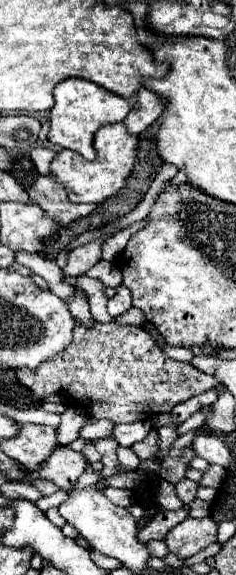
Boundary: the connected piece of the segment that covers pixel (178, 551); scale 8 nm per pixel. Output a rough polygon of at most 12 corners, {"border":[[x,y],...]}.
{"border":[[188,517],[168,531],[168,551],[188,559],[216,541],[210,517]]}

